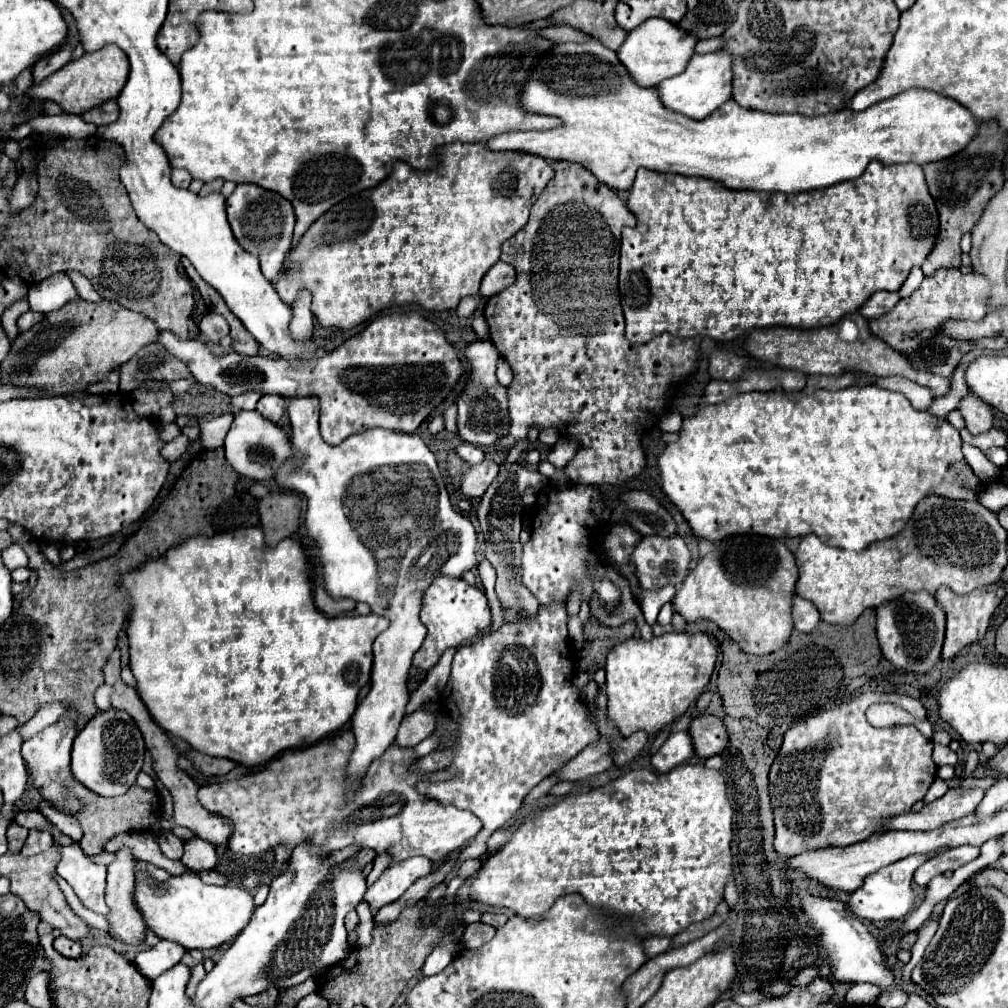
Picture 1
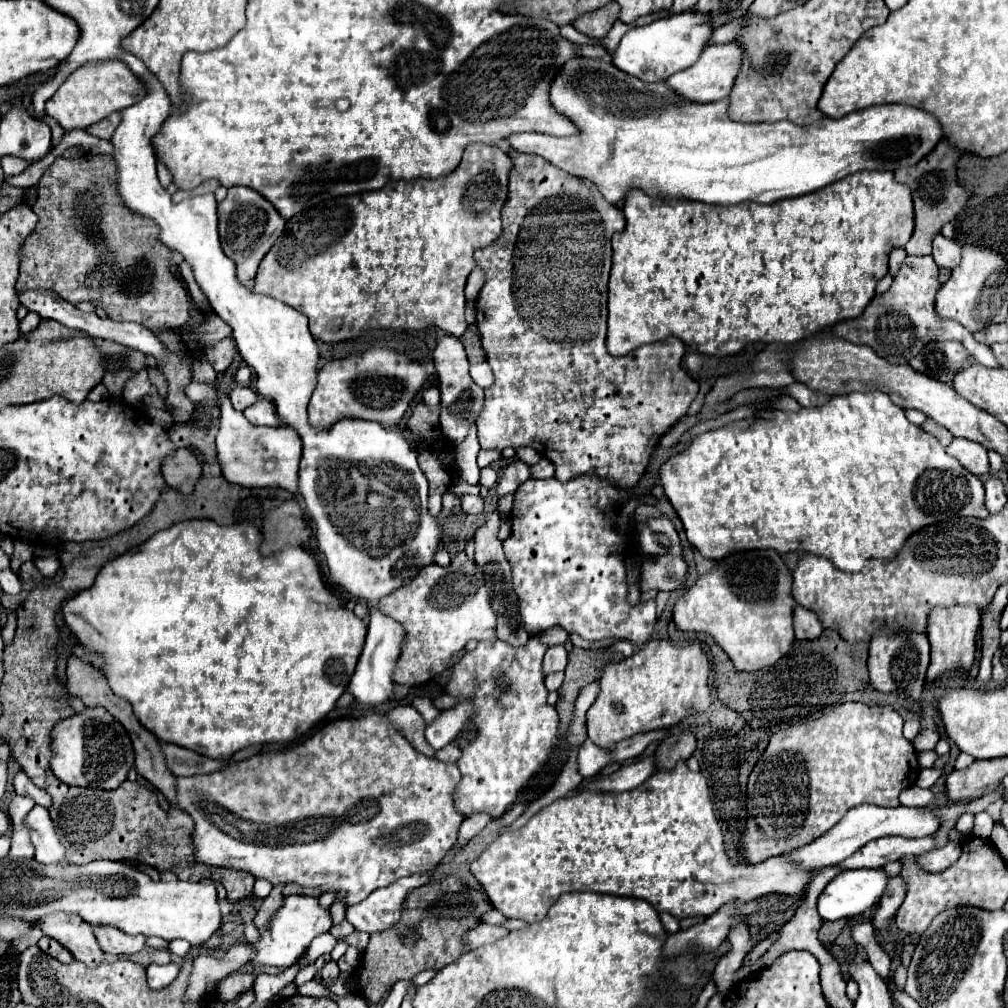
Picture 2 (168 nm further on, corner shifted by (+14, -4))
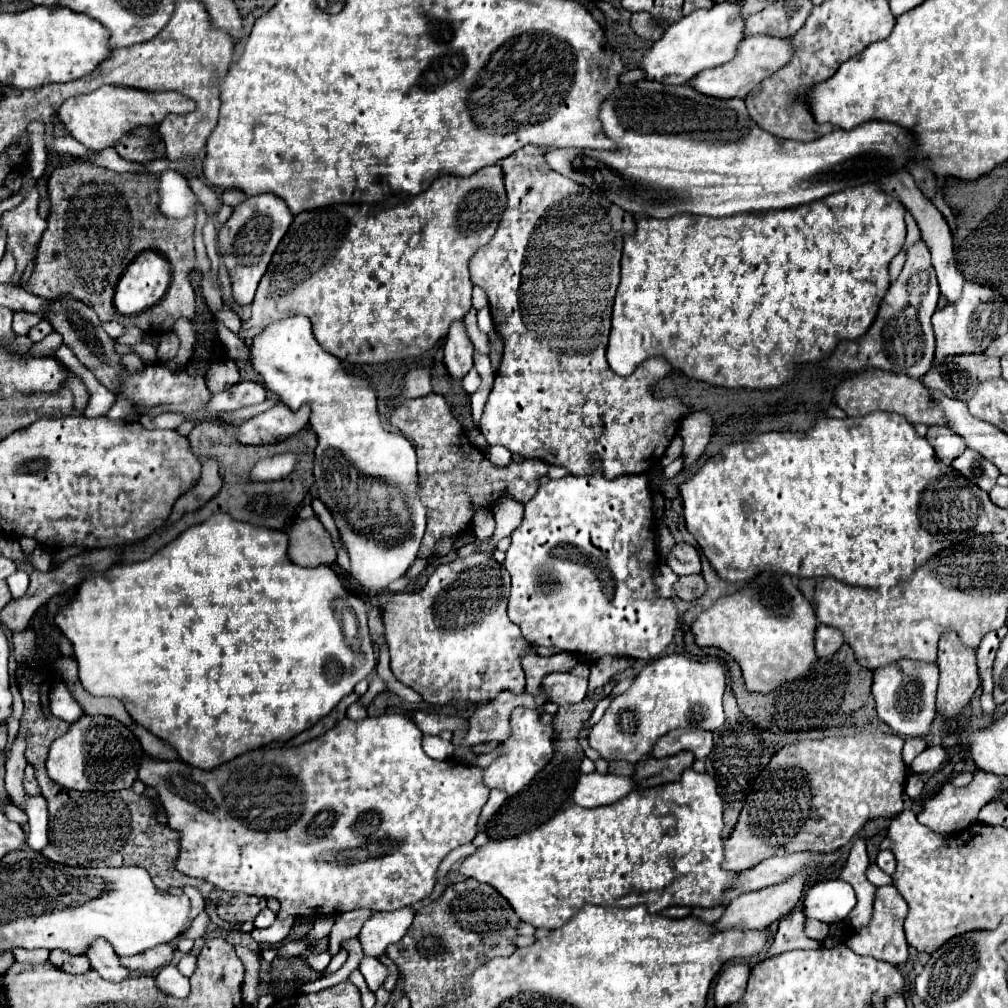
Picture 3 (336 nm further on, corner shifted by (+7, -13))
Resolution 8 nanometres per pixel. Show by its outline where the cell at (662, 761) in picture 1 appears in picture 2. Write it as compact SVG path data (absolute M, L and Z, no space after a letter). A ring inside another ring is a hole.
M645 757L637 763L623 765L617 773L591 781L587 789L599 789L599 791L629 791L633 787L639 787L643 781L647 781L655 773L655 757Z

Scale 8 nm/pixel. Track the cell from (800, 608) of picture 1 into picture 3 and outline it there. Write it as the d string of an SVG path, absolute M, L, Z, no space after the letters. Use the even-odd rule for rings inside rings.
M824 624L816 628L816 654L820 658L828 658L836 654L844 642L846 642L844 634L838 628L824 626Z

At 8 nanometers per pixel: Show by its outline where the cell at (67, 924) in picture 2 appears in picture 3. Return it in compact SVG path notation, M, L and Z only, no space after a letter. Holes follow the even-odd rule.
M102 938L96 940L96 942L90 946L90 950L86 952L86 956L88 956L92 968L94 968L102 978L106 978L106 980L110 980L110 982L120 982L120 980L124 980L124 978L130 976L130 970L120 964L120 958L118 958L118 954L114 952L112 944L106 942L106 940L102 940Z

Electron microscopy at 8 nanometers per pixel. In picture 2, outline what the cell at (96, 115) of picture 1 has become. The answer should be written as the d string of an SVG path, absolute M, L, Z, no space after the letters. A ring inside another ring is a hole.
M111 113L109 117L101 119L99 123L93 123L91 127L87 127L85 131L87 131L89 135L95 135L95 137L99 137L99 139L109 139L109 137L113 135L113 129L119 125L119 121L121 121L119 113Z

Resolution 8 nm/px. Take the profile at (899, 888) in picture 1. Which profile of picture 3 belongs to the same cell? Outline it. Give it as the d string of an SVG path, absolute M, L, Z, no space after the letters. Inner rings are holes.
M820 880L804 896L806 918L826 924L844 920L856 904L854 890L844 880Z

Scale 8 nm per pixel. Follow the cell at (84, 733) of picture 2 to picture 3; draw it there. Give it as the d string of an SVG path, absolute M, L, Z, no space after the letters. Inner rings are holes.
M80 716L70 730L50 746L46 768L50 778L70 790L122 790L130 788L138 776L142 746L122 722L108 716Z

